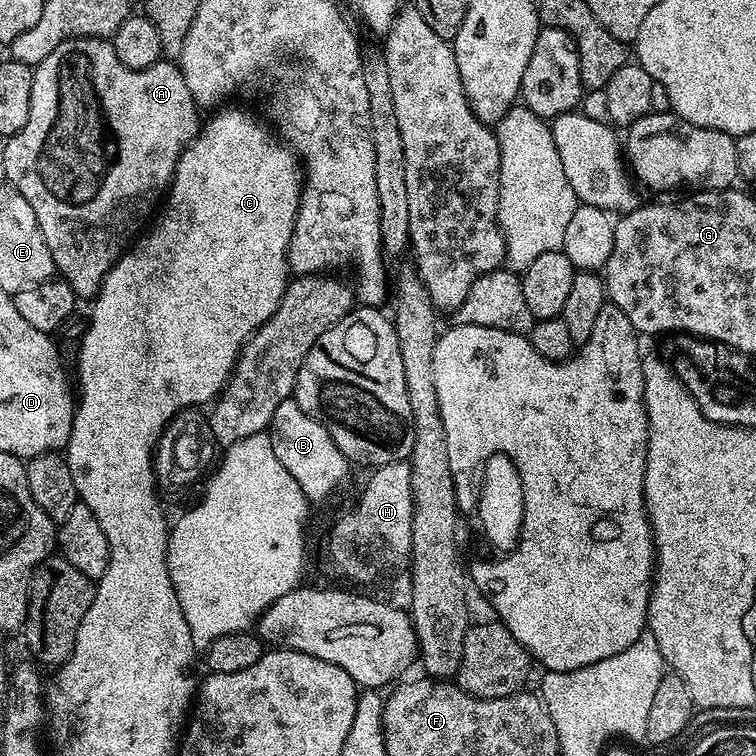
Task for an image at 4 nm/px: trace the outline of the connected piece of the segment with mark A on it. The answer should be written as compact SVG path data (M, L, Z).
M84 36L80 40L62 42L54 51L46 54L41 64L35 65L30 90L30 118L26 118L26 126L22 126L18 134L7 137L5 144L8 145L4 148L4 172L8 175L5 176L7 183L13 184L22 194L22 198L30 202L36 224L42 230L42 238L46 238L46 250L50 250L50 258L54 258L59 279L65 280L70 290L74 290L74 294L81 301L91 301L100 293L100 287L108 271L118 263L129 245L137 239L138 233L145 227L144 219L148 215L153 215L152 207L165 199L166 193L171 189L172 176L176 173L180 155L200 133L202 115L200 116L199 111L201 112L201 109L196 99L190 94L190 86L186 86L186 78L182 78L179 63L162 58L154 66L130 70L122 66L122 62L118 62L118 54L114 54L111 42L99 36Z

